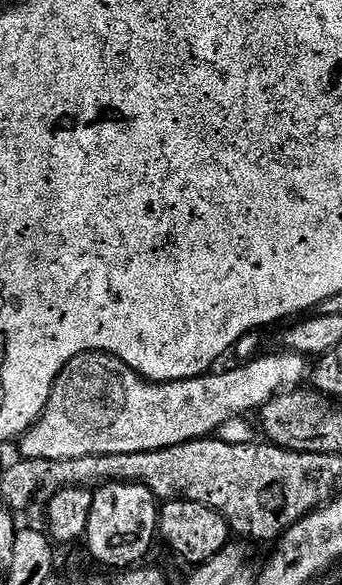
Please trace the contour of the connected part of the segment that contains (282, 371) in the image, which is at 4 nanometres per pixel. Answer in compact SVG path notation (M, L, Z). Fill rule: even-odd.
M280 351L281 353L271 353L267 357L258 355L252 361L246 361L238 364L238 369L229 369L226 373L210 372L203 377L192 377L186 381L162 381L154 383L147 381L136 373L131 367L127 367L127 363L120 361L118 357L112 357L110 353L84 353L75 359L71 359L71 363L67 363L63 367L63 371L55 379L53 390L49 396L47 407L41 412L41 418L34 423L31 428L26 431L20 438L21 445L20 456L24 459L83 459L84 457L94 457L95 455L131 455L132 453L146 453L147 451L159 451L167 447L175 447L182 445L188 441L200 441L203 437L216 434L222 425L234 419L244 418L245 413L259 411L267 403L271 403L271 399L275 399L284 393L296 393L302 388L301 385L310 380L311 377L311 361L310 358L299 355L298 353L290 353L288 351Z

